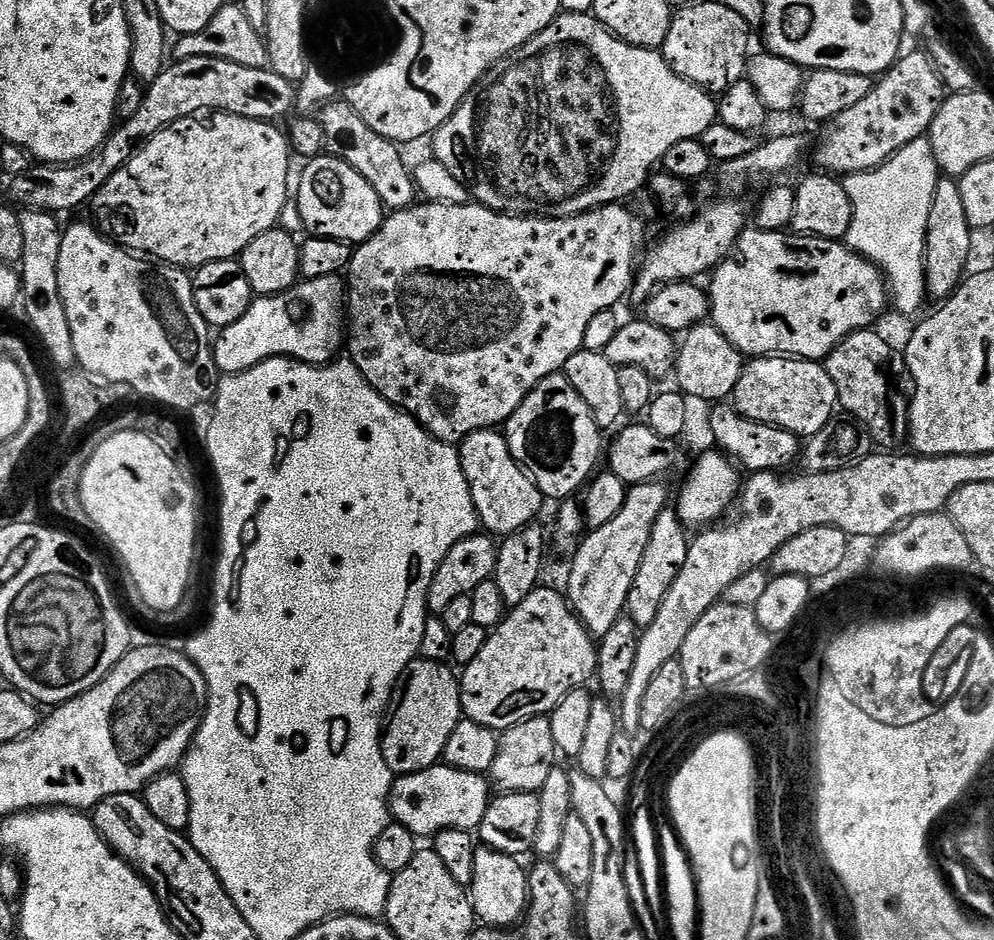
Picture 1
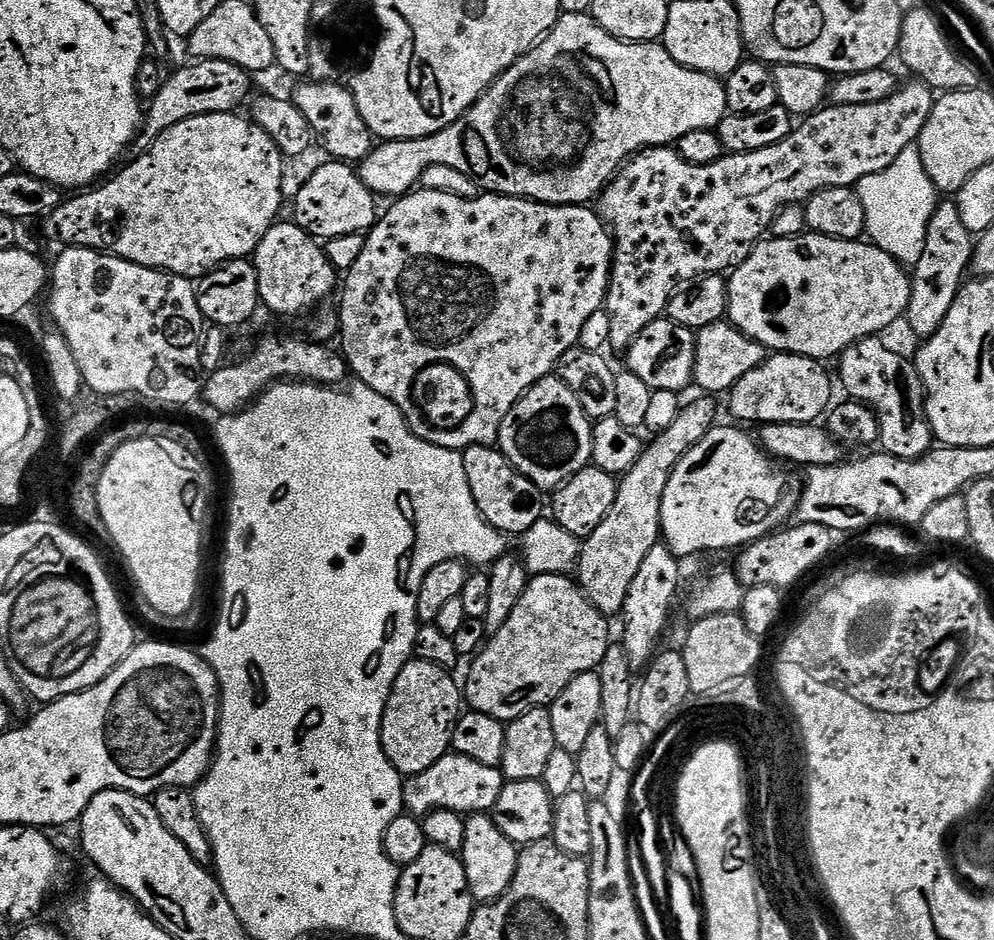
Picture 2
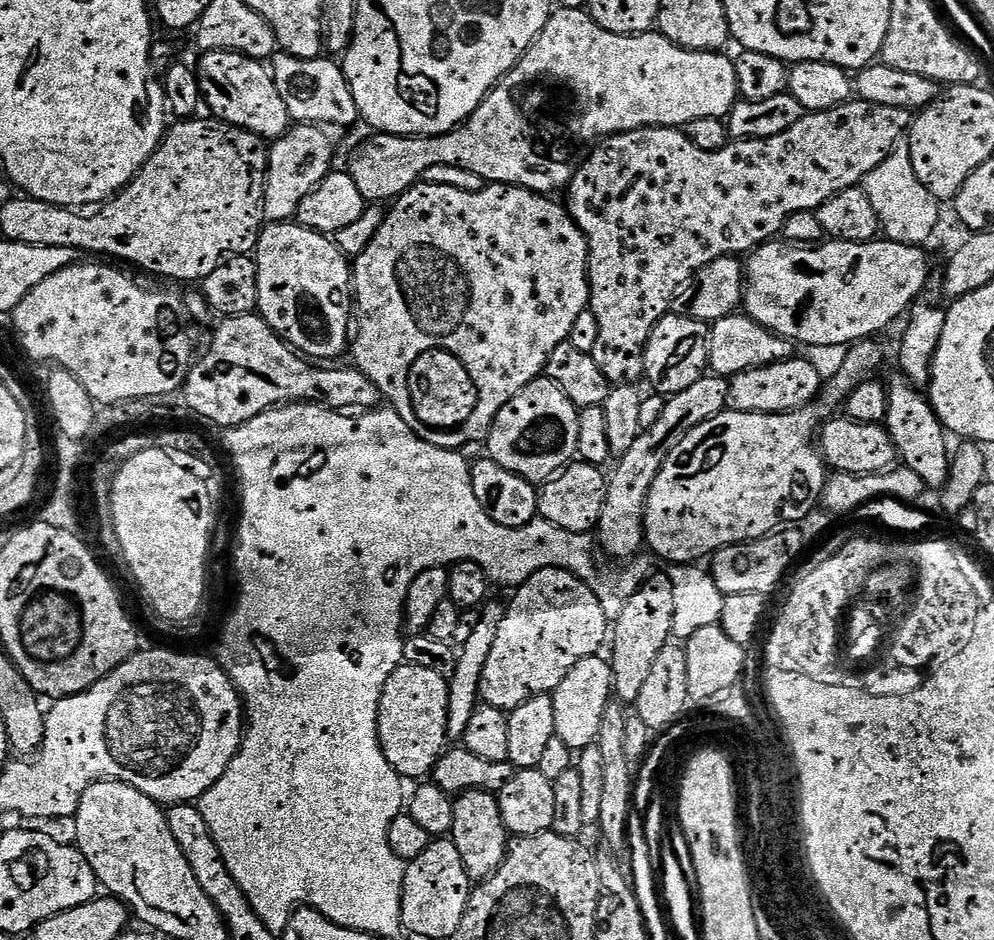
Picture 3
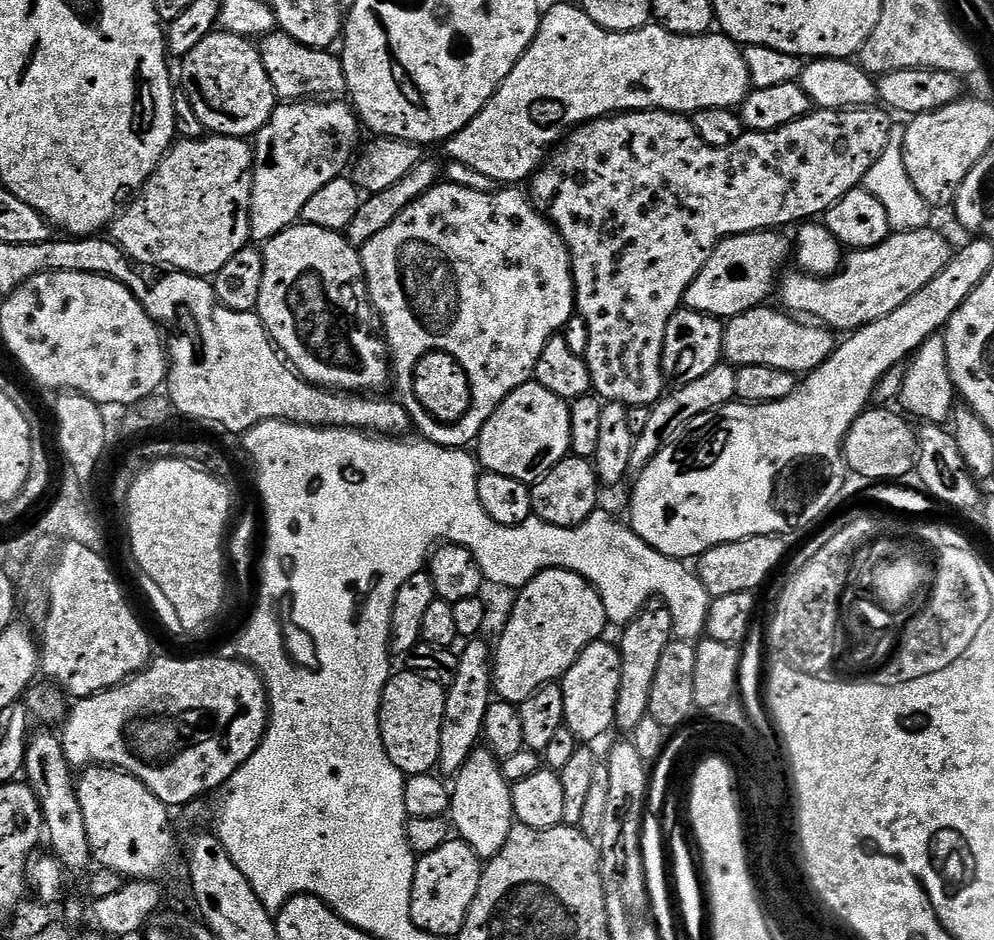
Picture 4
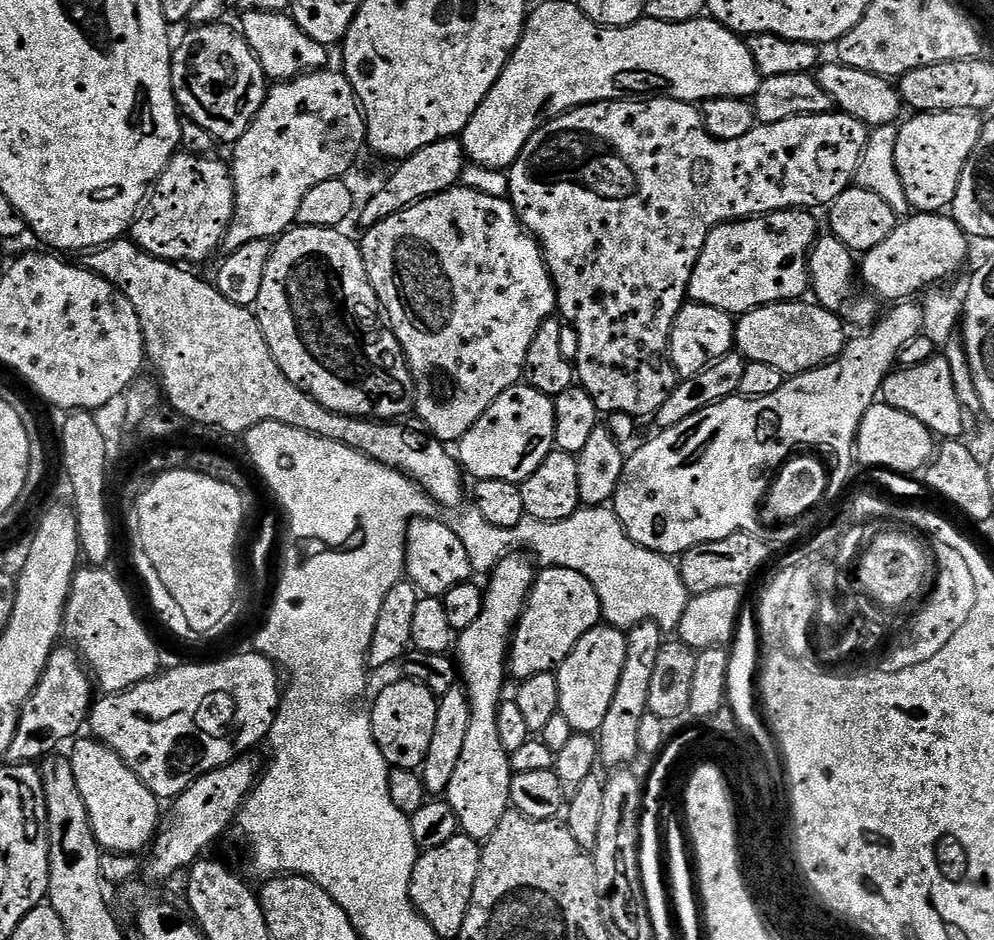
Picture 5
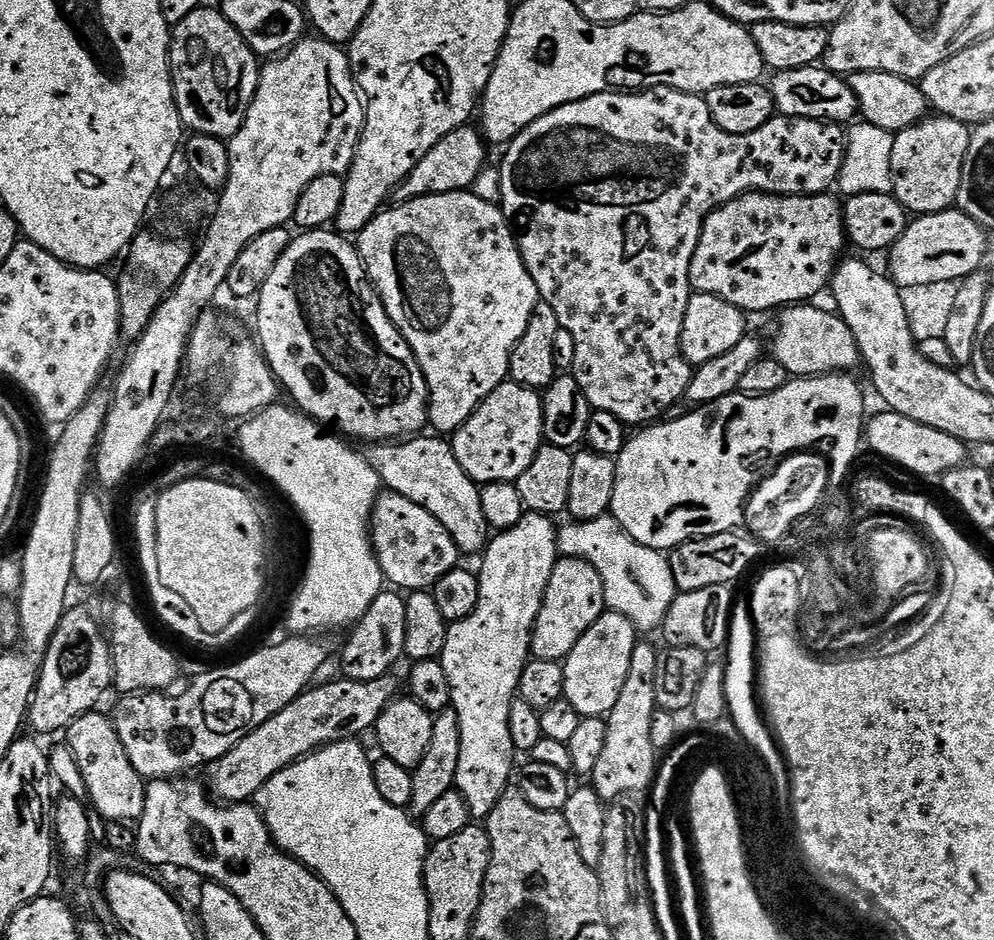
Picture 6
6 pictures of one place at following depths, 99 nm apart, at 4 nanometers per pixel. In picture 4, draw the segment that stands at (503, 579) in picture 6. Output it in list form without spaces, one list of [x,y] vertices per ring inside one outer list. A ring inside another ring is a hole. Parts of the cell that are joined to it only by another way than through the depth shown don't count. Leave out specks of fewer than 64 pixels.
[[[480,746],[470,754],[470,758],[462,765],[451,785],[452,807],[450,824],[455,835],[464,840],[474,850],[481,861],[487,862],[502,850],[506,838],[514,827],[512,815],[512,784],[504,777],[501,761]]]

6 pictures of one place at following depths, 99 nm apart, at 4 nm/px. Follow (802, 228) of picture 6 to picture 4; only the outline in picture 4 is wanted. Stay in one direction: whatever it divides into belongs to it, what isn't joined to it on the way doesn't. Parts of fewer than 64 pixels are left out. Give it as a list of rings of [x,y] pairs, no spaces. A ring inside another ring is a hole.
[[[780,230],[751,232],[731,236],[706,258],[706,266],[698,270],[694,282],[684,295],[683,307],[708,316],[731,318],[751,308],[761,307],[768,295],[773,295],[781,275],[780,267],[790,260],[790,240]]]

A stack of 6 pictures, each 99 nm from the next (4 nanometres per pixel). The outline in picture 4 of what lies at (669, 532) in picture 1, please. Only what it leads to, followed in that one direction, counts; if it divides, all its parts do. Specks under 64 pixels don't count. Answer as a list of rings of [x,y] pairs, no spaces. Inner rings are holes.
[[[657,598],[649,600],[639,614],[630,623],[623,625],[624,632],[618,639],[620,649],[620,685],[616,703],[615,727],[633,730],[644,716],[648,715],[650,704],[650,686],[654,684],[654,673],[658,670],[658,661],[662,650],[674,639],[672,615],[670,610]]]

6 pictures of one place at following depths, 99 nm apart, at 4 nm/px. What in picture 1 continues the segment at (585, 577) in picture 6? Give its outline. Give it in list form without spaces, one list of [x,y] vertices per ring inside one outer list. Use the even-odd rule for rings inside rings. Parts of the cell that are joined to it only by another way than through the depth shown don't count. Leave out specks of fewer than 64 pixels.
[[[537,586],[519,606],[505,615],[498,627],[491,629],[486,646],[474,662],[463,665],[460,681],[460,706],[467,719],[487,728],[513,728],[523,720],[548,716],[572,689],[587,685],[596,675],[597,641],[576,617],[565,593]]]

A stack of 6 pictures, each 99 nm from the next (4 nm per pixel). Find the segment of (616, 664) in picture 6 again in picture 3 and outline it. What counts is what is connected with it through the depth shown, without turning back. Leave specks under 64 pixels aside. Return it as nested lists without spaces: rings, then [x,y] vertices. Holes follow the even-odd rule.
[[[597,654],[578,662],[578,666],[574,666],[574,670],[570,670],[570,674],[562,678],[556,691],[551,693],[554,702],[556,739],[566,742],[566,746],[573,750],[593,747],[599,741],[600,727],[614,696],[612,665],[602,657],[603,655]]]

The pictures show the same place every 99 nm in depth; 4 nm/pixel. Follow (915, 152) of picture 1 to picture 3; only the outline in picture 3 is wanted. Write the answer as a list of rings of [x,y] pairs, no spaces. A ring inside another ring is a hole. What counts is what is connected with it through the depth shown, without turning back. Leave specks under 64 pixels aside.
[[[907,143],[897,144],[894,151],[862,182],[864,193],[870,198],[874,210],[878,210],[880,231],[887,239],[903,244],[927,245],[927,240],[936,232],[940,224],[941,201],[936,200],[918,182],[918,174],[914,174],[914,162],[910,162],[910,150]]]

